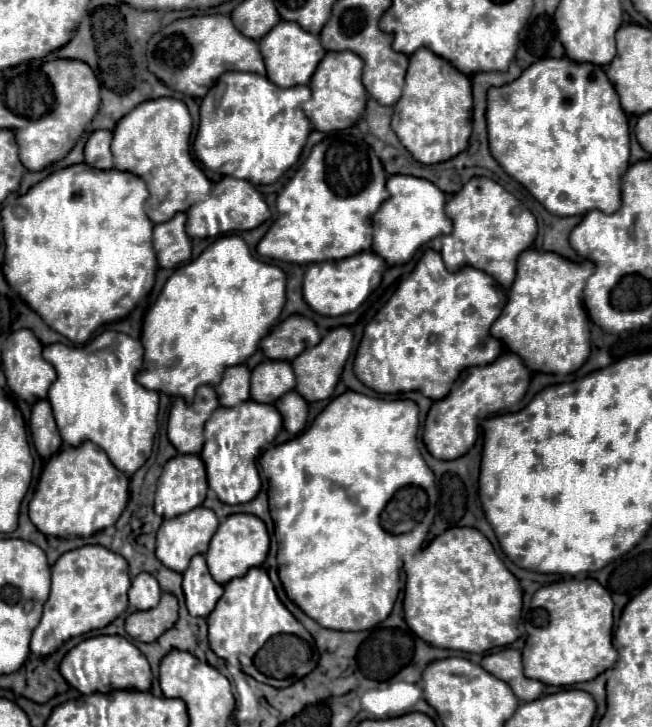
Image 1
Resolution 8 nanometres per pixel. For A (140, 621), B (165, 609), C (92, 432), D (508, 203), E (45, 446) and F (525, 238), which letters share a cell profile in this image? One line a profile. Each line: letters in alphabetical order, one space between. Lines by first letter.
A B
C
D F
E

